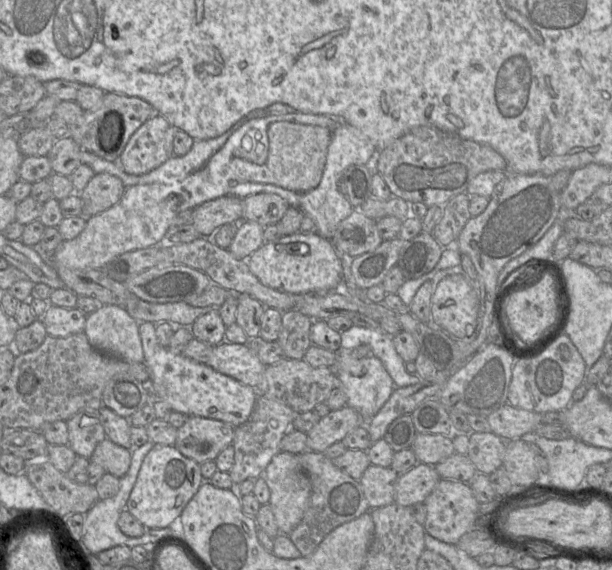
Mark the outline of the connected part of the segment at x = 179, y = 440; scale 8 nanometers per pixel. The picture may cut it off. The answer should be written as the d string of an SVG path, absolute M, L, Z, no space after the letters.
M190 416L178 428L174 446L198 464L215 461L219 453L232 444L235 428L223 421Z

